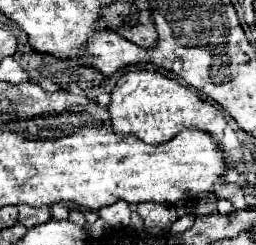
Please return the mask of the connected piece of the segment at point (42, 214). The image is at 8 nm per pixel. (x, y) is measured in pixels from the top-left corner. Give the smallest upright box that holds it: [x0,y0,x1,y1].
[18,206,50,228]

